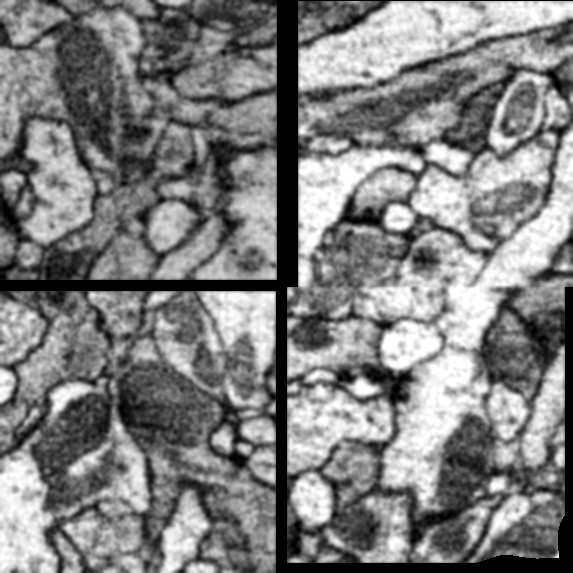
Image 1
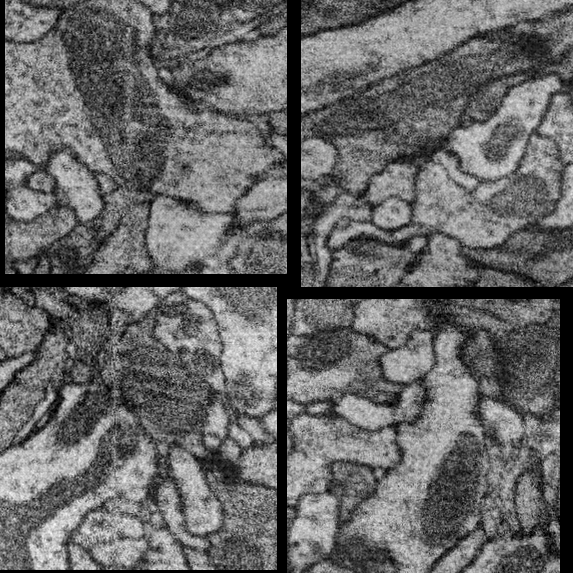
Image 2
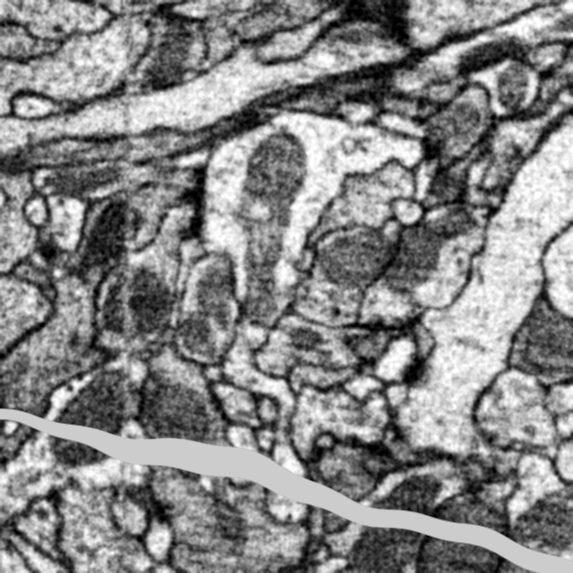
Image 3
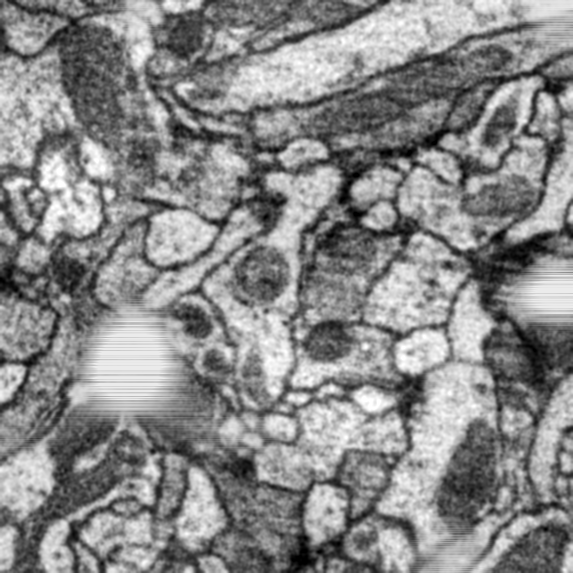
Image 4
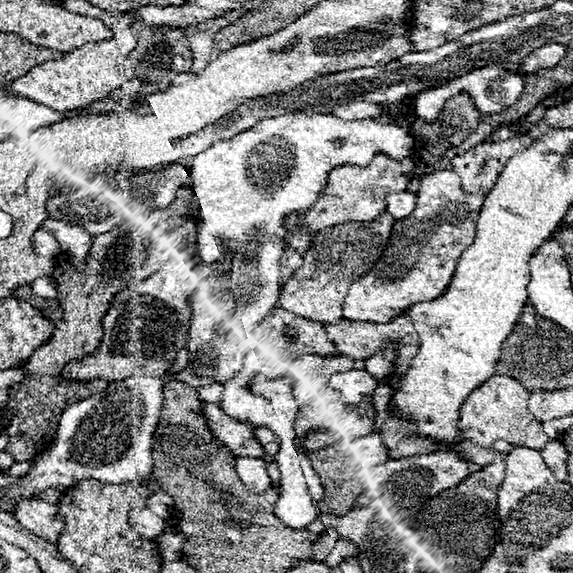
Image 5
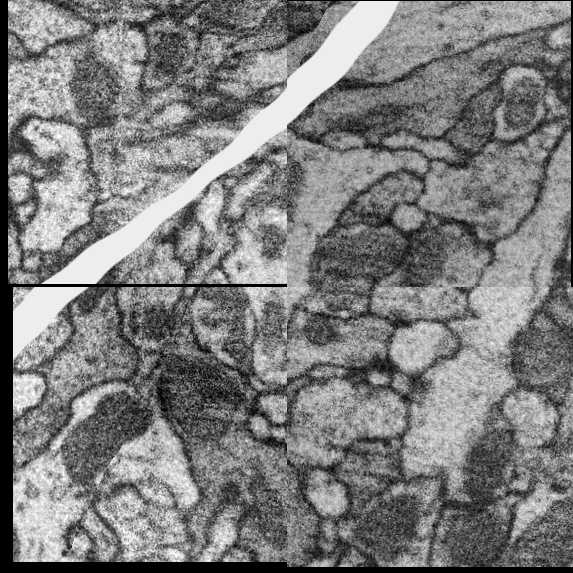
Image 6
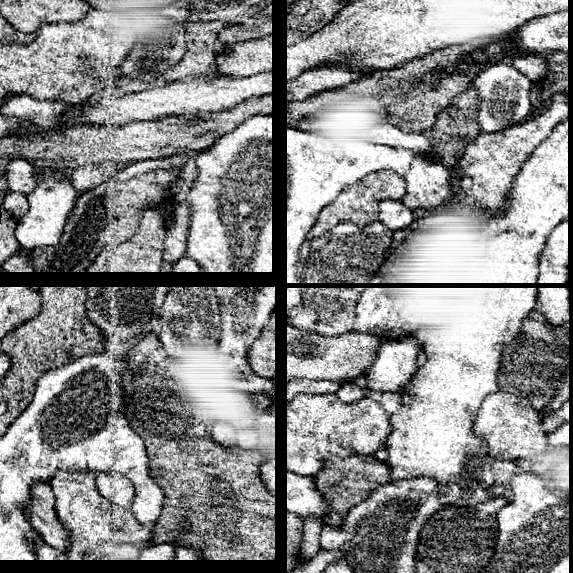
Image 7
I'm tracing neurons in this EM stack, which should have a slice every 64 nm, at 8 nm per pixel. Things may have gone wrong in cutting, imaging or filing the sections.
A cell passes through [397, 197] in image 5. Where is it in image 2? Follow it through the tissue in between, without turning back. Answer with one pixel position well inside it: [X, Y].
[394, 214]

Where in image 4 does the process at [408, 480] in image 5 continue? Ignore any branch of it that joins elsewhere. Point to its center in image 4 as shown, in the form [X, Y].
[388, 547]

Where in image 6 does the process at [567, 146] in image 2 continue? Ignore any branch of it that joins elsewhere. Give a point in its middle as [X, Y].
[557, 108]

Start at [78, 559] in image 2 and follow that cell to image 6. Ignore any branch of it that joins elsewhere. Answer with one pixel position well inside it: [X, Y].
[105, 543]

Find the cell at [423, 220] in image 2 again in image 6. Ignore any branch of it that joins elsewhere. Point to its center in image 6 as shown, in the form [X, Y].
[493, 193]

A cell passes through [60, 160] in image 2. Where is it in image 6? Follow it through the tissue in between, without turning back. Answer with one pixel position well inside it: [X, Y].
[65, 200]

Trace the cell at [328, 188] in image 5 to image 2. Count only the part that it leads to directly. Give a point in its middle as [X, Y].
[398, 178]

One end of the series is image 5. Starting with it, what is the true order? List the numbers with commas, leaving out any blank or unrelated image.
5, 3, 7, 6, 1, 4, 2

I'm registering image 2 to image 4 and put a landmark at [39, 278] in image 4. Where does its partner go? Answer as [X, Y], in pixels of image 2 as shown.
[44, 265]

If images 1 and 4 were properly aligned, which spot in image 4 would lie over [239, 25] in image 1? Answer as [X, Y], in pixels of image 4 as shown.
[249, 32]

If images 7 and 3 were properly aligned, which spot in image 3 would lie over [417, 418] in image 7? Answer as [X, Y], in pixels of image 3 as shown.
[425, 404]

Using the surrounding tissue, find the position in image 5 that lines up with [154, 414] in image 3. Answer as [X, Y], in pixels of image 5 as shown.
[162, 441]

